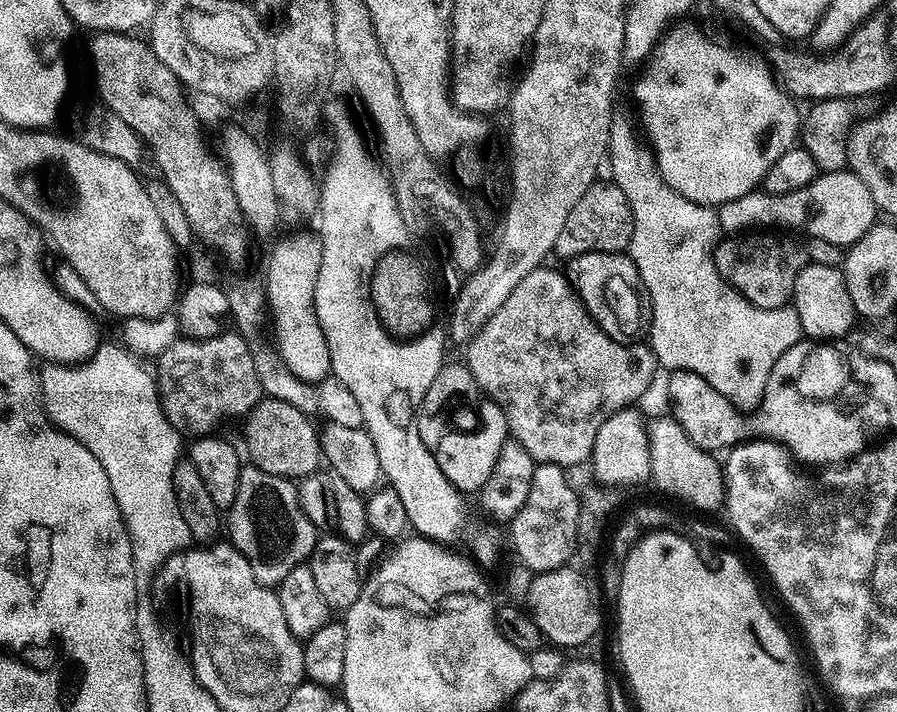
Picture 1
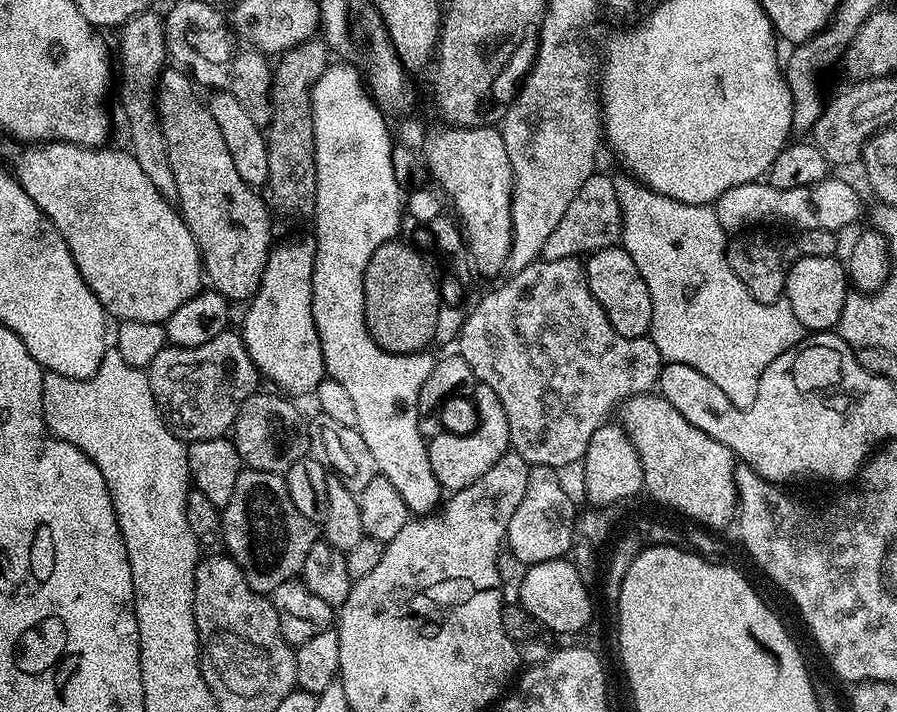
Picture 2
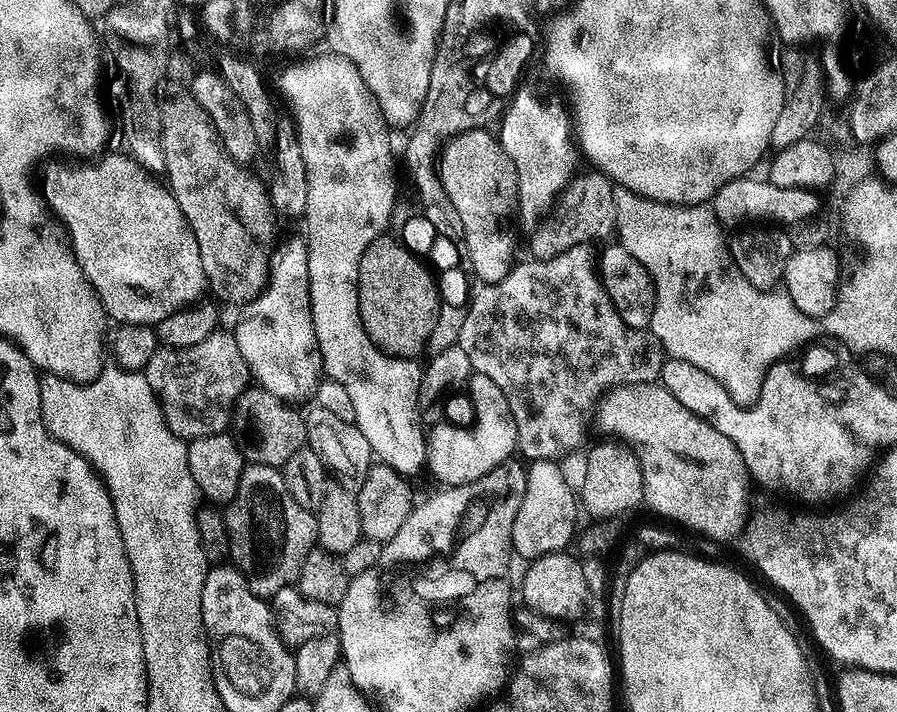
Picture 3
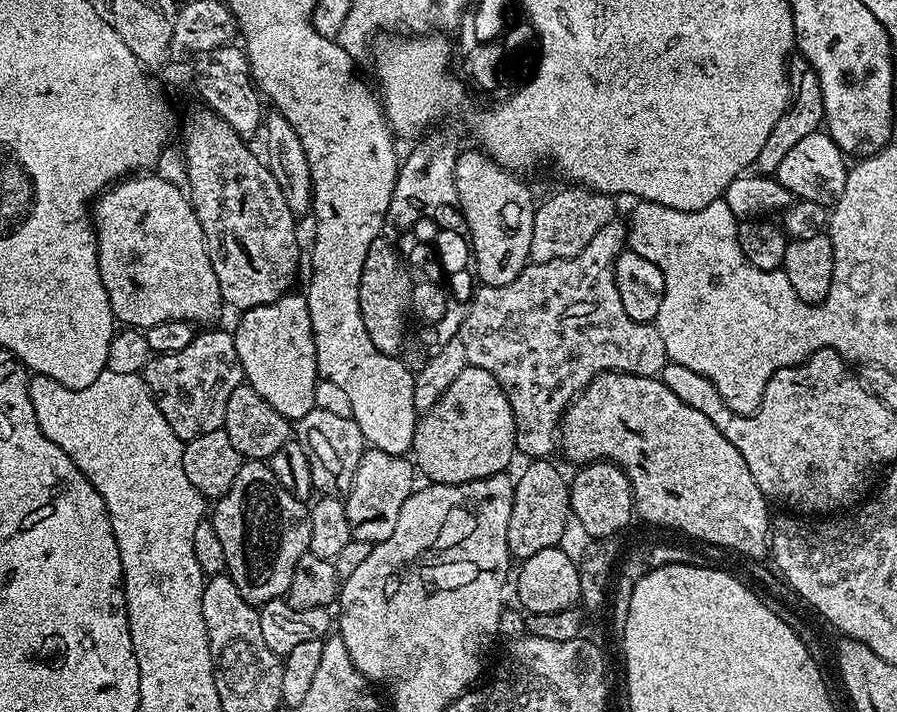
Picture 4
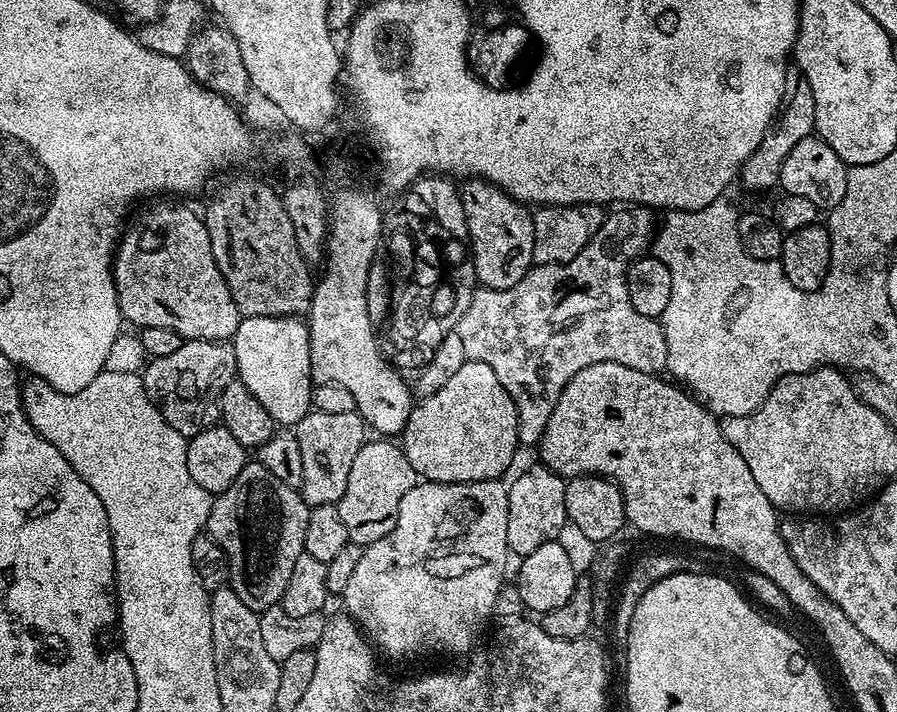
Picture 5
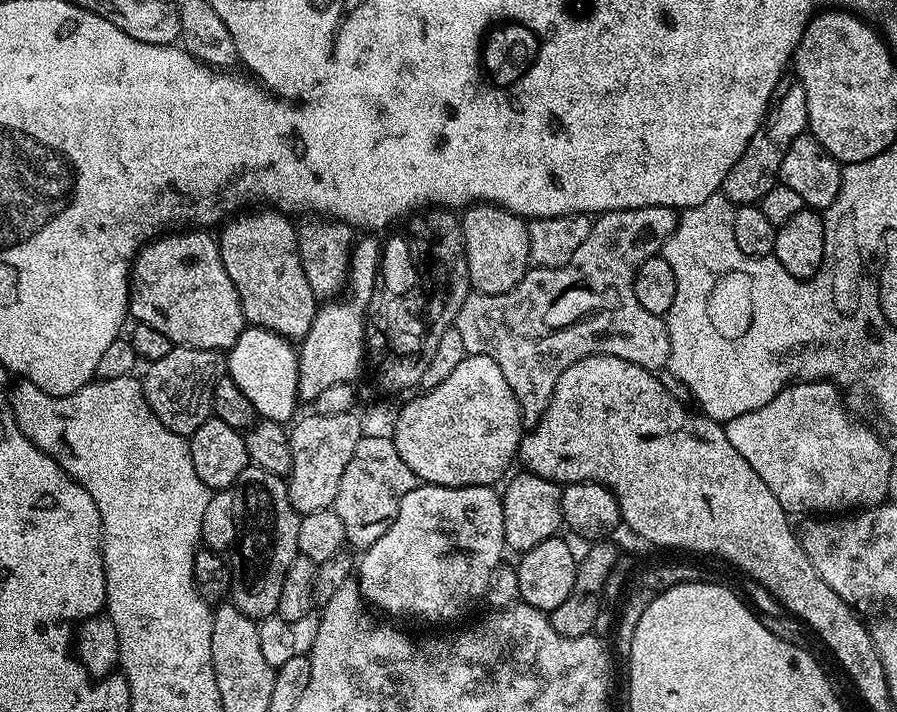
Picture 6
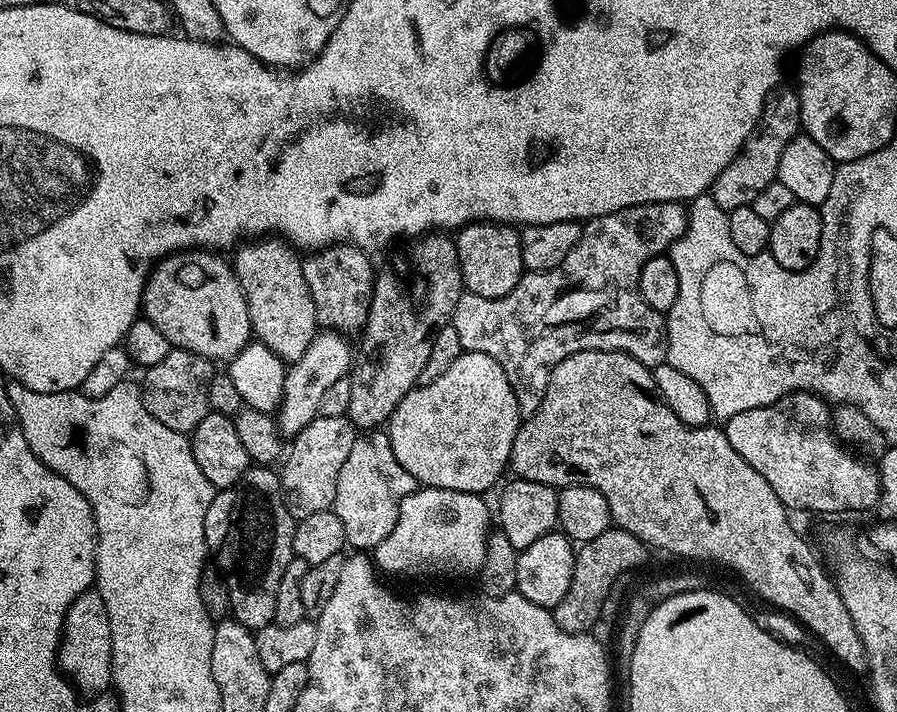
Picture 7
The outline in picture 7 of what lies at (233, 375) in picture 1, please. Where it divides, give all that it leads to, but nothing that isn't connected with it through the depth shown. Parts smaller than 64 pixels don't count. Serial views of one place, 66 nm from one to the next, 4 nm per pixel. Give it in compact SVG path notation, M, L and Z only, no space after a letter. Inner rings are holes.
M173 348L166 358L162 358L162 362L158 362L158 366L150 366L143 373L142 395L146 410L150 410L150 414L162 422L162 426L191 434L210 410L208 395L214 375L212 368L213 361L207 360L202 354L194 354L185 348Z

